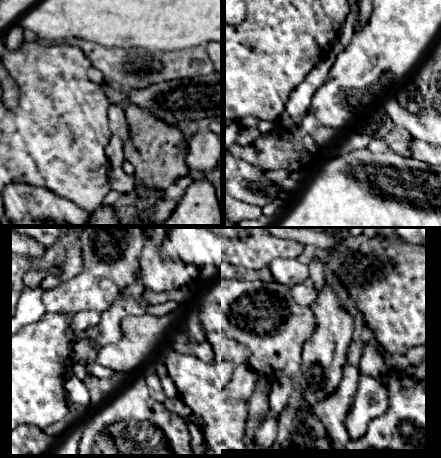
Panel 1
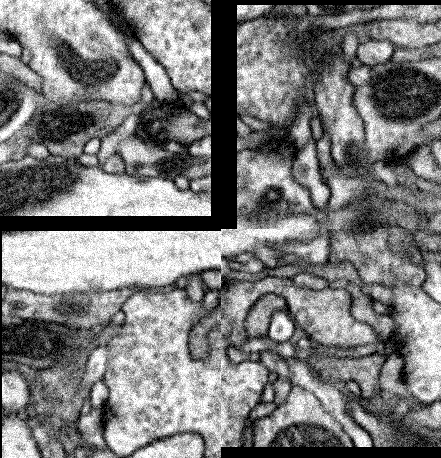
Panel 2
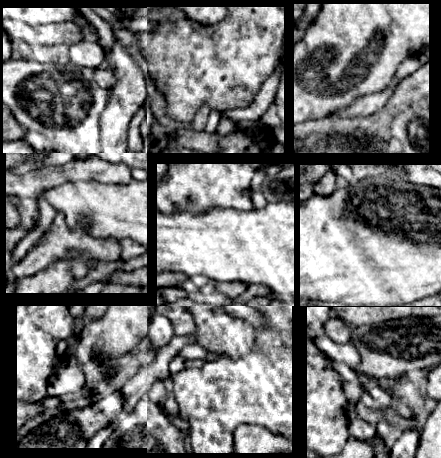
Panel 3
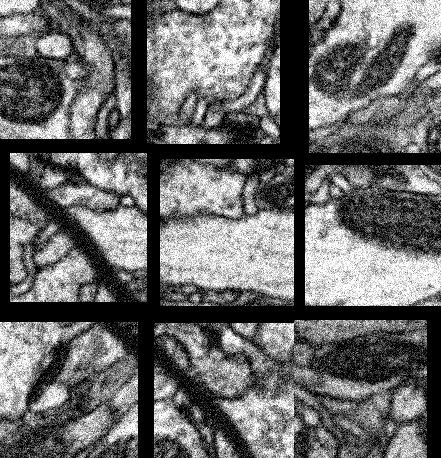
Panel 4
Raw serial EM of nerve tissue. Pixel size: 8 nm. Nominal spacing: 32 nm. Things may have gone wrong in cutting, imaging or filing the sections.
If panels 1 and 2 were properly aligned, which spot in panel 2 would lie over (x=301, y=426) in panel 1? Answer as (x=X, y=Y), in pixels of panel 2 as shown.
(x=369, y=203)

